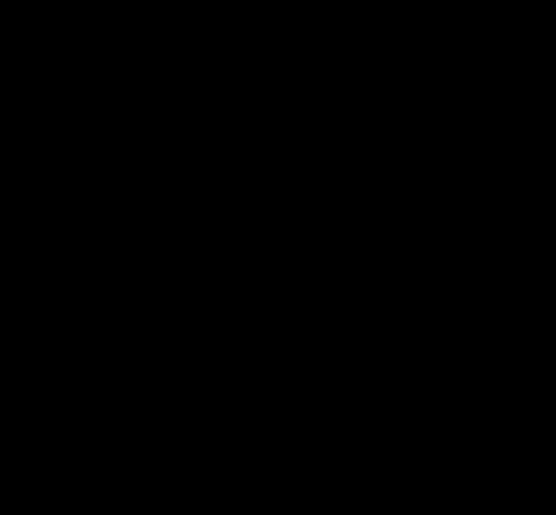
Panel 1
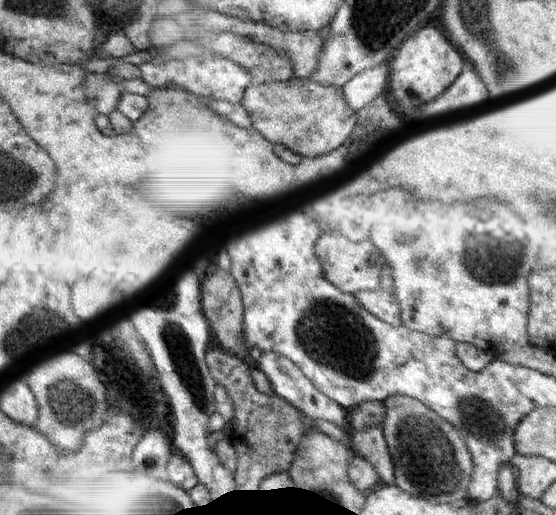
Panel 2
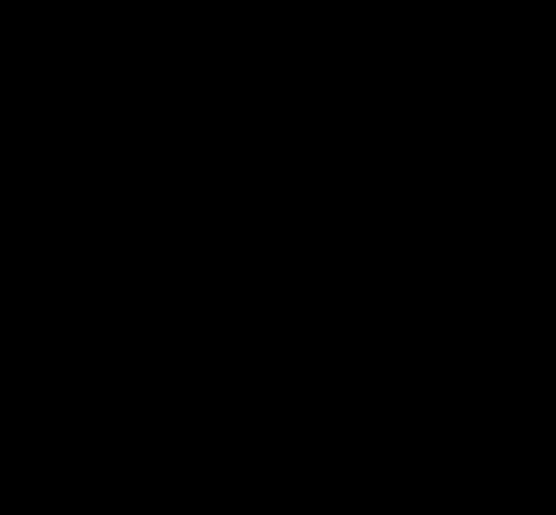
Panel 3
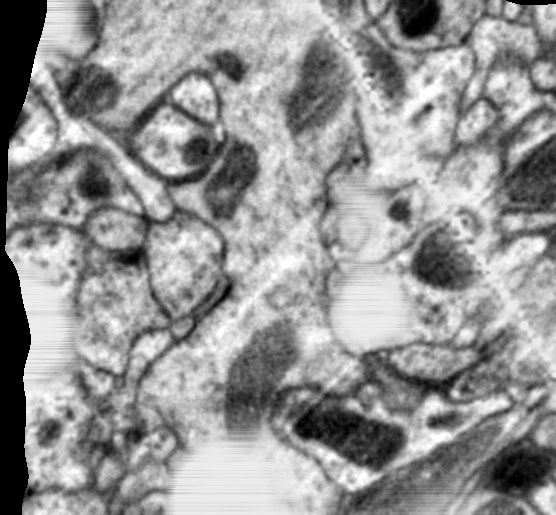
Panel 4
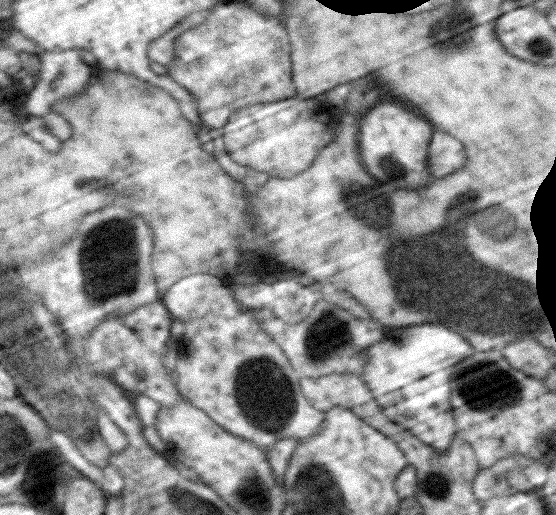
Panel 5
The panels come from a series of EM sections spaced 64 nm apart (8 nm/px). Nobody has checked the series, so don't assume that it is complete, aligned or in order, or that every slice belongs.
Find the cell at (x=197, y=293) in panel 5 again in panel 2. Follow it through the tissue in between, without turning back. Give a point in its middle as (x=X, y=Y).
(x=288, y=303)

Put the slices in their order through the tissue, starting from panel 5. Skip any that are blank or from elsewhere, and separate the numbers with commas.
5, 4, 2

